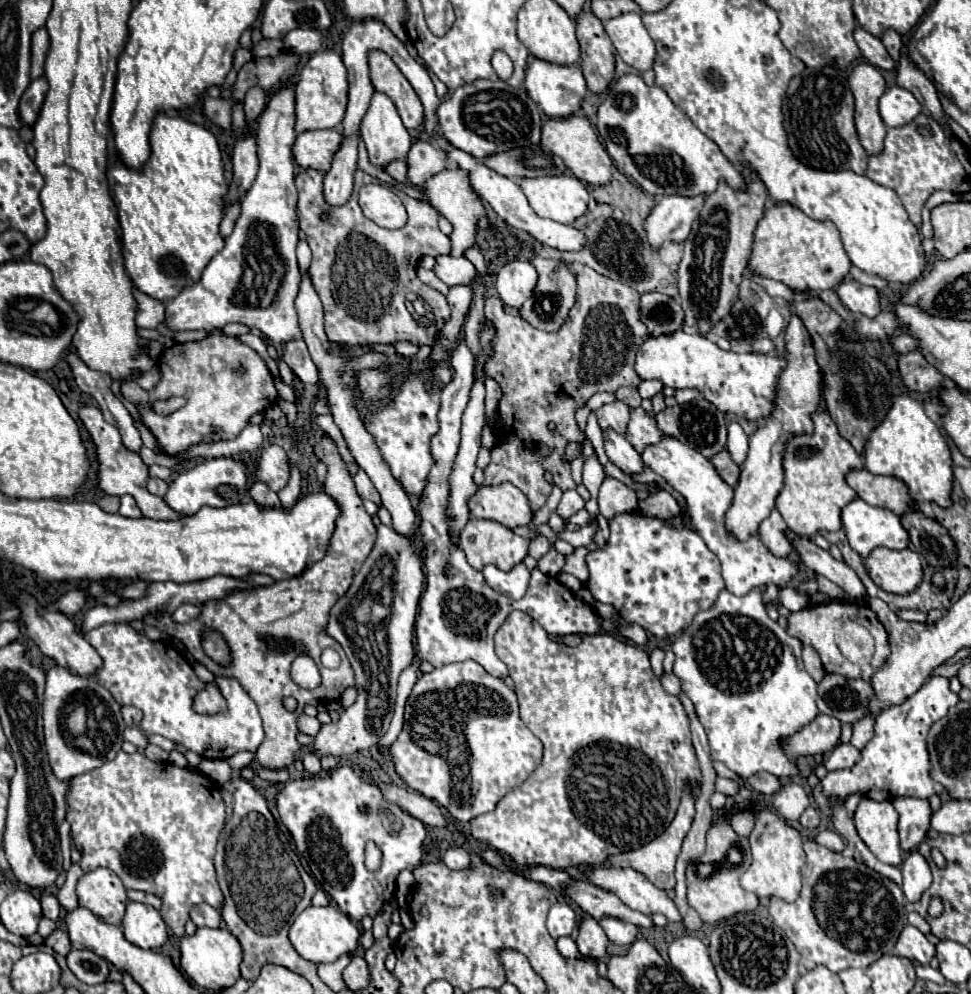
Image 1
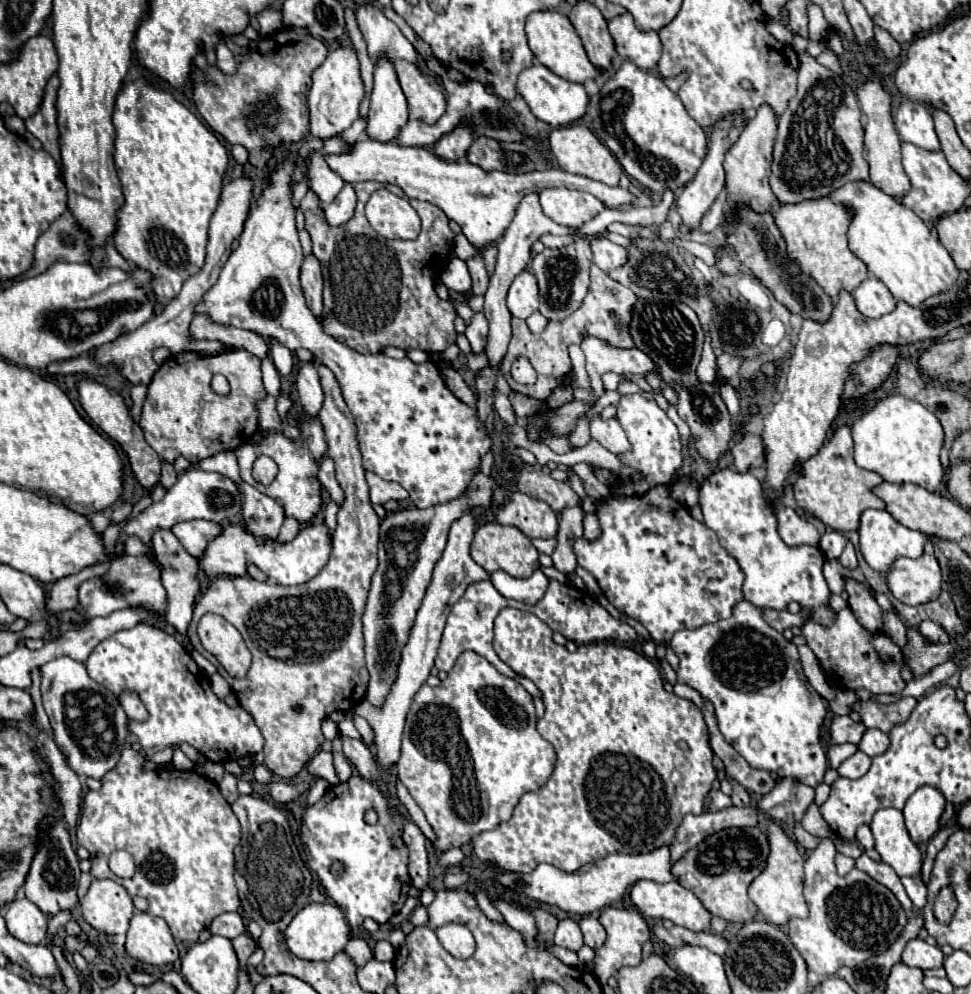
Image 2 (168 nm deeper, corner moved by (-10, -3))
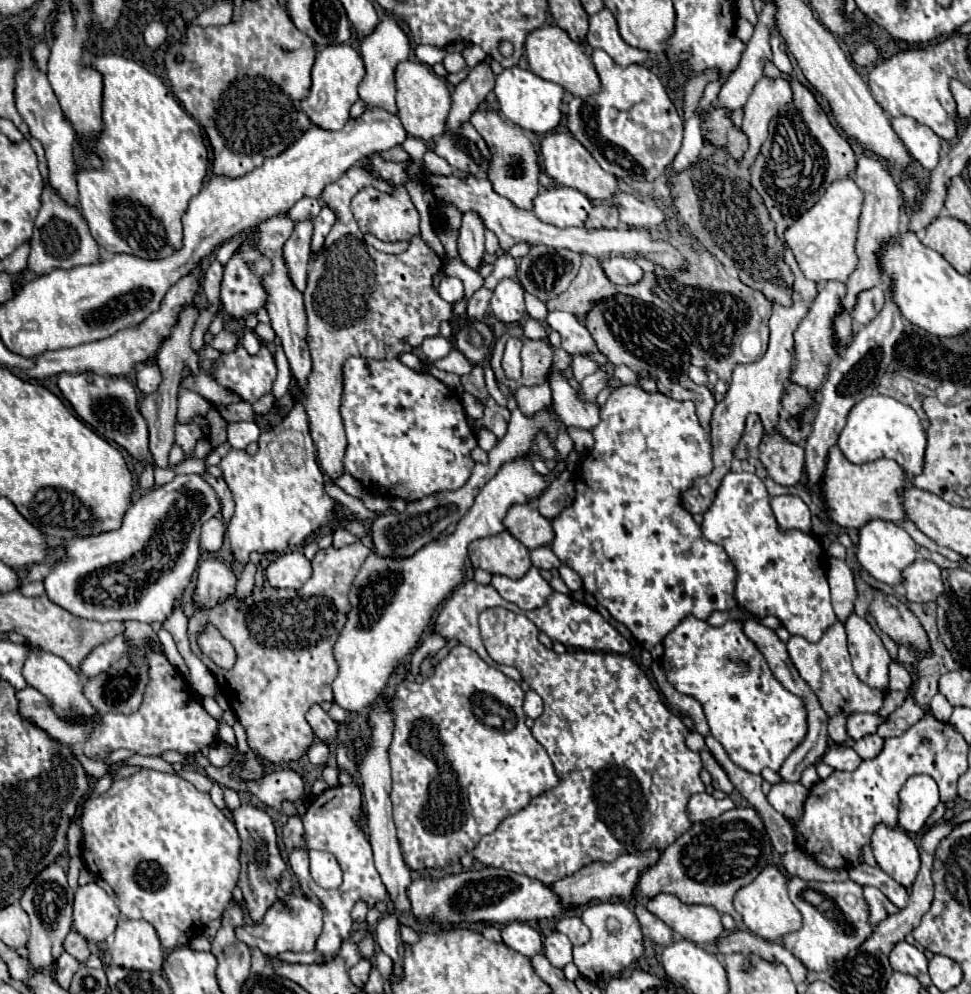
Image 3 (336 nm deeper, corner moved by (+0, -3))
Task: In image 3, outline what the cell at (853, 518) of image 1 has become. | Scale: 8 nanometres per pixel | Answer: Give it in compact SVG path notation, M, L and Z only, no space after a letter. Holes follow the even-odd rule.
M871 519L871 521L867 521L867 525L863 525L859 529L857 561L877 581L887 583L887 585L901 583L901 571L909 563L913 563L915 559L917 559L917 543L909 537L909 533L903 527L899 527L899 525L891 523L891 521Z

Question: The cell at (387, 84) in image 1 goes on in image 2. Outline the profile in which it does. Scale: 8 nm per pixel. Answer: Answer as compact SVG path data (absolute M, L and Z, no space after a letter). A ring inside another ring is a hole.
M395 61L399 85L409 103L409 119L435 125L447 111L447 97L441 83L411 61Z

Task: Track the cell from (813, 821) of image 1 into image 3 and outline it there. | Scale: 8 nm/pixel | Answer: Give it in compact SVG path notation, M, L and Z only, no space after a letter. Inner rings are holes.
M777 783L769 791L767 799L789 821L799 821L799 813L803 813L803 801L807 799L807 789L801 783Z

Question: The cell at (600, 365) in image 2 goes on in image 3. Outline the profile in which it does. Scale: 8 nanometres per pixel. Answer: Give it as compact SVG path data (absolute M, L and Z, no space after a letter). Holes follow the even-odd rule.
M553 311L547 315L545 323L561 333L561 343L567 353L589 355L589 353L599 351L599 349L595 349L595 341L591 341L591 333L587 333L587 327L583 323L579 323L571 313Z

